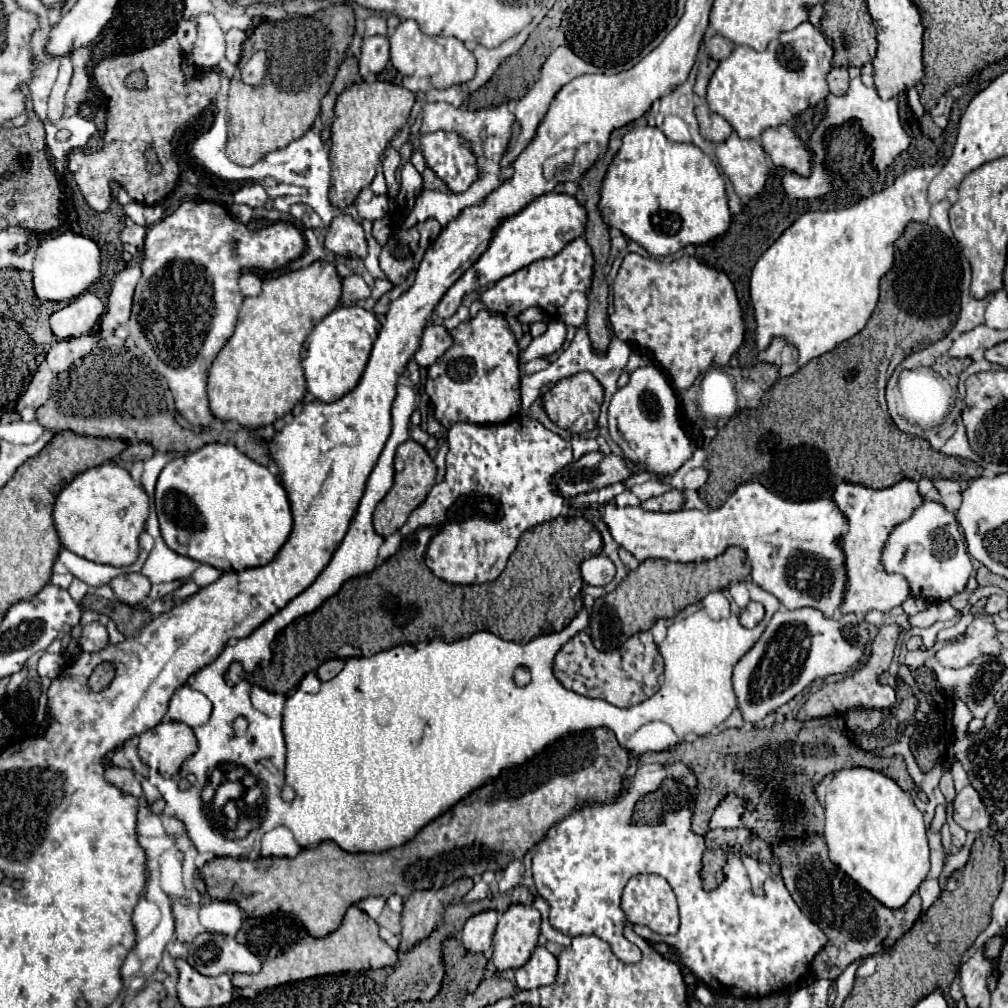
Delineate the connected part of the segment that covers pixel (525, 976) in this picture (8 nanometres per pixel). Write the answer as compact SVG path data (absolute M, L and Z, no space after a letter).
M536 948L530 960L516 968L516 986L520 990L532 990L540 986L548 986L556 980L558 964L556 958L546 948Z

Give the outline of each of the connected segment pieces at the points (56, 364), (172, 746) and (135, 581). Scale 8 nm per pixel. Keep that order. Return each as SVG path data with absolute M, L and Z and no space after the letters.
M80 336L80 338L70 338L70 340L62 340L62 342L56 342L48 356L46 356L46 362L50 366L50 370L54 374L60 374L64 370L68 370L74 362L78 362L80 358L84 358L92 346L96 344L98 336Z
M168 720L140 734L138 756L164 778L172 778L178 774L182 762L196 752L196 748L198 742L192 728Z
M122 574L110 582L120 602L138 606L150 592L150 580L142 574Z

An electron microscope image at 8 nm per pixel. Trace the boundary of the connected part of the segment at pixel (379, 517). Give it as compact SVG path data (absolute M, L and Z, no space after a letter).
M406 440L404 444L400 444L396 450L396 458L394 458L394 486L382 498L382 502L376 506L376 512L374 512L376 534L390 536L398 532L408 520L408 516L424 502L426 494L434 486L434 476L436 476L436 466L420 444L416 444L414 440Z

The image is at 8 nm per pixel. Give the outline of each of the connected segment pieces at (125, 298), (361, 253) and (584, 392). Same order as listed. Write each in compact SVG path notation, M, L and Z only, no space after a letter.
M126 266L122 272L116 274L112 292L108 296L106 314L100 320L102 332L114 332L118 326L128 322L132 296L134 296L134 288L138 280L140 280L140 266Z
M340 214L330 222L324 246L334 254L352 258L366 258L368 248L364 228L352 216L346 214Z
M580 372L580 374L574 374L570 378L556 382L542 396L542 402L544 402L546 414L552 422L556 422L564 430L570 428L572 434L584 434L584 432L590 432L596 426L600 406L602 406L602 398L604 398L604 390L600 386L600 382L590 372Z

